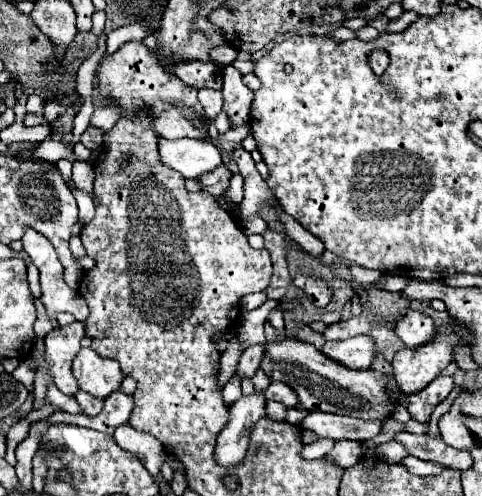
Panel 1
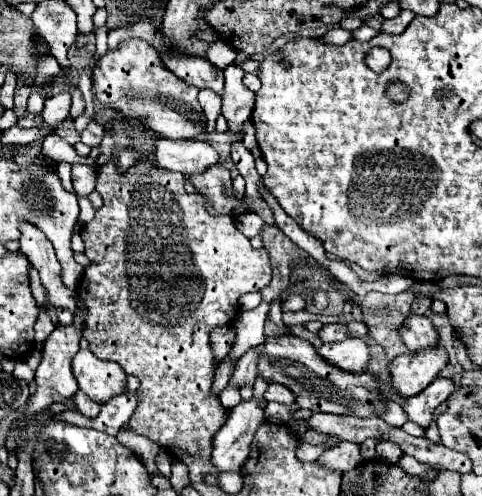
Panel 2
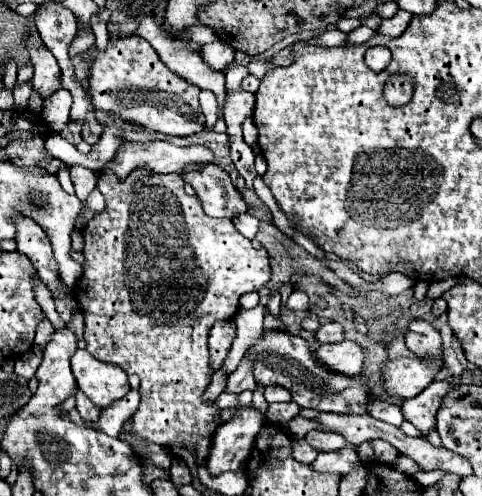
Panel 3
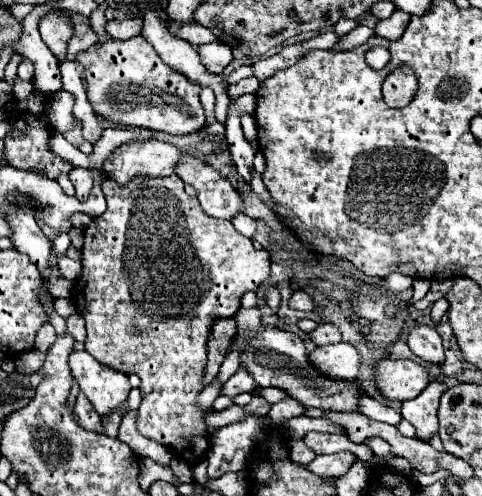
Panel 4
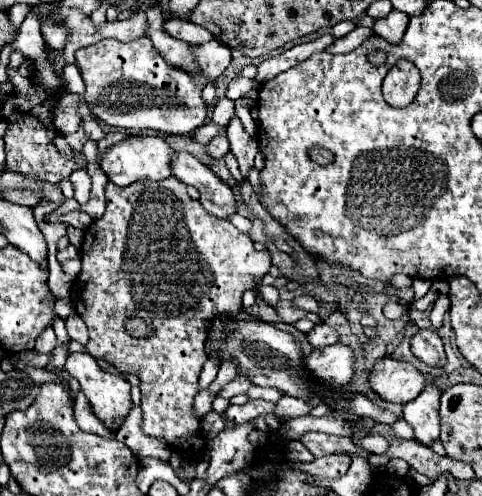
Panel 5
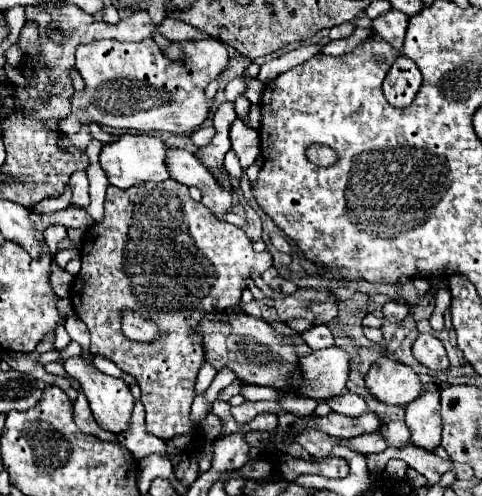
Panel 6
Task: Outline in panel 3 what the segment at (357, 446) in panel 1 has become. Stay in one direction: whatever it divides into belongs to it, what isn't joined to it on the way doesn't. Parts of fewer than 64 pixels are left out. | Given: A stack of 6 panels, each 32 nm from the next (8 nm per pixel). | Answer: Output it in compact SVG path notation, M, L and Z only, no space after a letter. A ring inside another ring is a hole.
M351 444L334 452L322 452L312 466L320 466L324 472L336 472L336 474L348 474L354 466L361 462L355 447Z

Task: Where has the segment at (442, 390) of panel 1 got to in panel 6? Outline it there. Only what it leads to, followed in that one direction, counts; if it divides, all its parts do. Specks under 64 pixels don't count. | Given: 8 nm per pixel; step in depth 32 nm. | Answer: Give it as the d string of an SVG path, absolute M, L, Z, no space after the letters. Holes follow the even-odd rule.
M426 390L406 406L406 424L412 430L410 442L426 450L434 450L440 444L442 420L438 398L438 390Z

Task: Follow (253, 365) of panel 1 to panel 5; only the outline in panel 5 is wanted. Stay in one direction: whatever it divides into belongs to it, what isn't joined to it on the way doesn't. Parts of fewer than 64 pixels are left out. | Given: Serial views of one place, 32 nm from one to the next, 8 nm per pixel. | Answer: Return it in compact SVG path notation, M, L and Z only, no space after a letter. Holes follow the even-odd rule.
M236 374L236 378L234 378L232 382L228 382L228 384L220 390L220 396L232 398L232 396L236 396L236 394L246 394L250 386L254 386L254 384L252 384L252 380L248 380L248 376Z

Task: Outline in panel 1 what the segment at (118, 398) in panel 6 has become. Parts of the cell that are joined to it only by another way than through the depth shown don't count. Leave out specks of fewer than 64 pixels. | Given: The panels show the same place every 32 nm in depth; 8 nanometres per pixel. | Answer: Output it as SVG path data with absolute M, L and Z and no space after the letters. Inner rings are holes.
M82 348L76 354L72 374L84 392L98 398L106 398L110 392L118 390L124 380L120 366L114 360L96 354L92 348Z

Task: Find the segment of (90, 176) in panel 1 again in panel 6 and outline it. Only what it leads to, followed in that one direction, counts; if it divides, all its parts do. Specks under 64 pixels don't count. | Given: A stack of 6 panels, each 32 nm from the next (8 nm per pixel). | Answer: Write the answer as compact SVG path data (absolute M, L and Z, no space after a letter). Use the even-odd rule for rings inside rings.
M74 172L74 176L70 178L70 186L72 186L72 202L76 206L84 208L86 204L90 204L90 198L88 198L90 180L88 180L86 172Z

